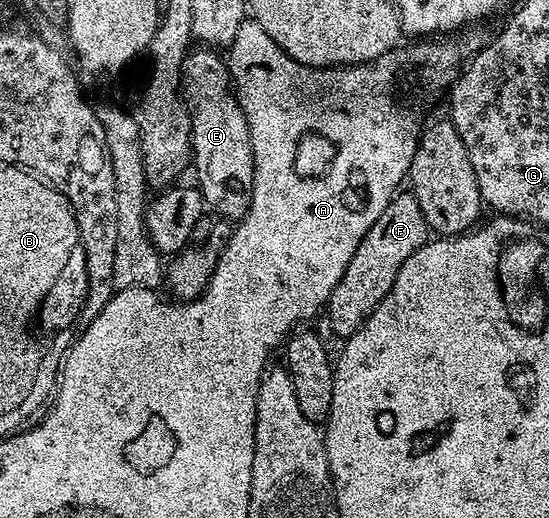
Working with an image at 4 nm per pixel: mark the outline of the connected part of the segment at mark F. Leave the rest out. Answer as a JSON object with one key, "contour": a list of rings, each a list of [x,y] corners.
{"contour":[[[411,192],[397,193],[391,204],[374,220],[370,232],[362,236],[362,244],[358,244],[358,252],[350,256],[350,264],[346,264],[346,272],[342,272],[342,279],[338,287],[334,288],[328,301],[330,324],[333,330],[348,339],[374,312],[382,299],[390,292],[402,264],[418,248],[422,248],[430,241],[430,231],[426,224],[426,216],[422,216],[422,208],[418,208],[418,200]]]}

